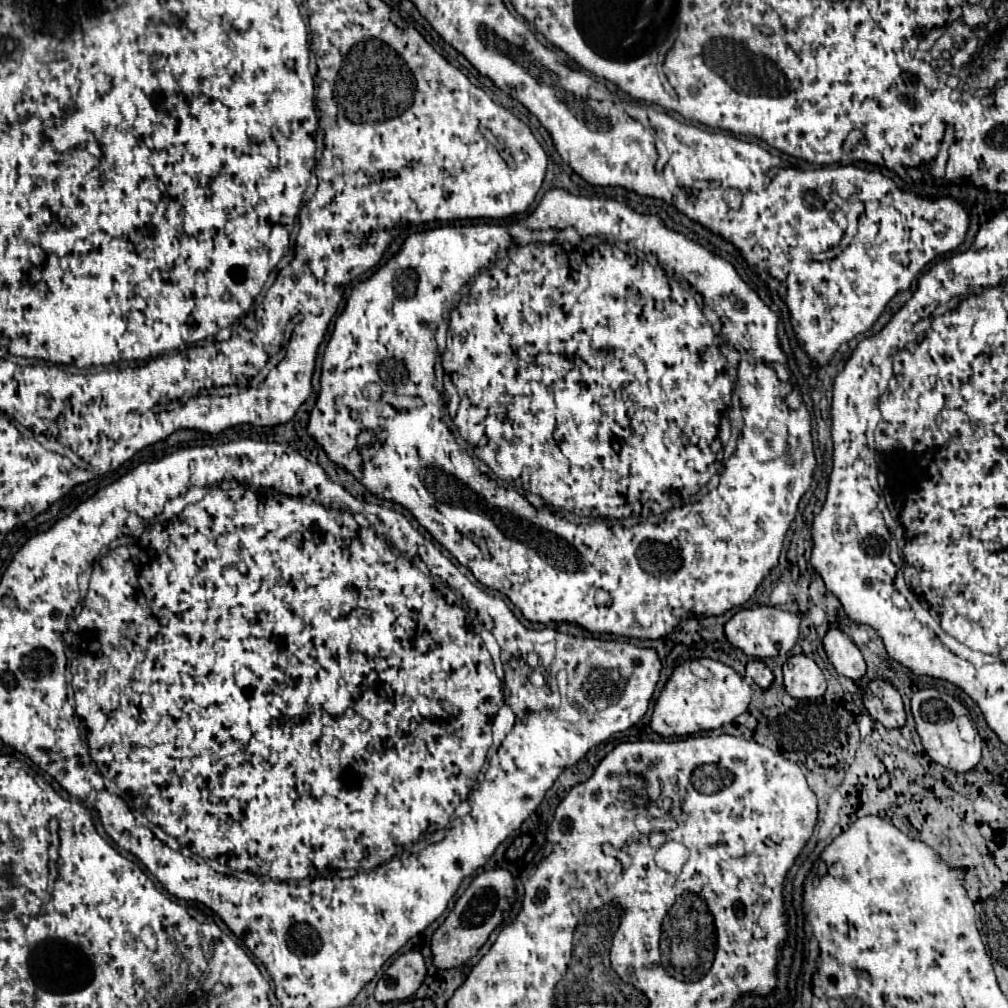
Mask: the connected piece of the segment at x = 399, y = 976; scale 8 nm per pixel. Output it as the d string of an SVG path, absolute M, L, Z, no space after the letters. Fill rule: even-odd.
M418 950L400 954L384 972L384 976L378 980L374 998L378 1002L408 1000L420 988L424 976L426 976L426 966Z

